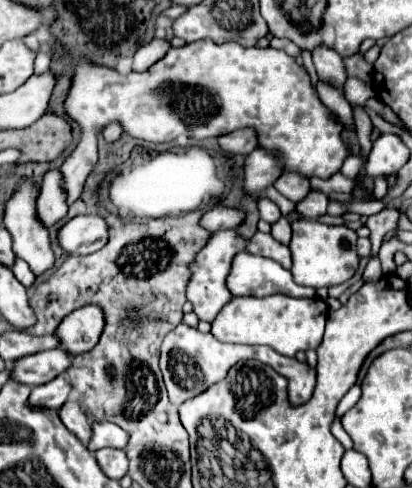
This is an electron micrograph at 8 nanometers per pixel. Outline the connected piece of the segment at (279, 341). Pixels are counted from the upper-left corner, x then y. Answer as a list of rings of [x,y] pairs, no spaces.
[[[288,295],[268,297],[234,297],[222,307],[212,321],[212,335],[224,343],[240,345],[266,345],[284,357],[294,357],[298,351],[316,349],[324,335],[328,307],[320,297],[296,299]]]

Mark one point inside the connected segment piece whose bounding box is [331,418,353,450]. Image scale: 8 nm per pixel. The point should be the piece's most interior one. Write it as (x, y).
(337, 429)

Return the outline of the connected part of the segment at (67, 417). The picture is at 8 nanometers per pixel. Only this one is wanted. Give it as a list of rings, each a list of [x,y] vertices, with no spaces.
[[[66,401],[62,407],[60,407],[60,419],[62,423],[72,431],[76,433],[76,437],[86,445],[92,437],[92,429],[90,429],[90,421],[86,417],[86,413],[82,411],[82,407],[76,403],[76,401]]]

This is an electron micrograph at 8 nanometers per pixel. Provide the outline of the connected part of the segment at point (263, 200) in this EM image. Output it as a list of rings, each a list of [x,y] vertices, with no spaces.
[[[260,197],[258,199],[258,209],[260,209],[260,217],[268,223],[278,221],[280,219],[280,209],[276,207],[276,203],[272,203],[268,197]]]

